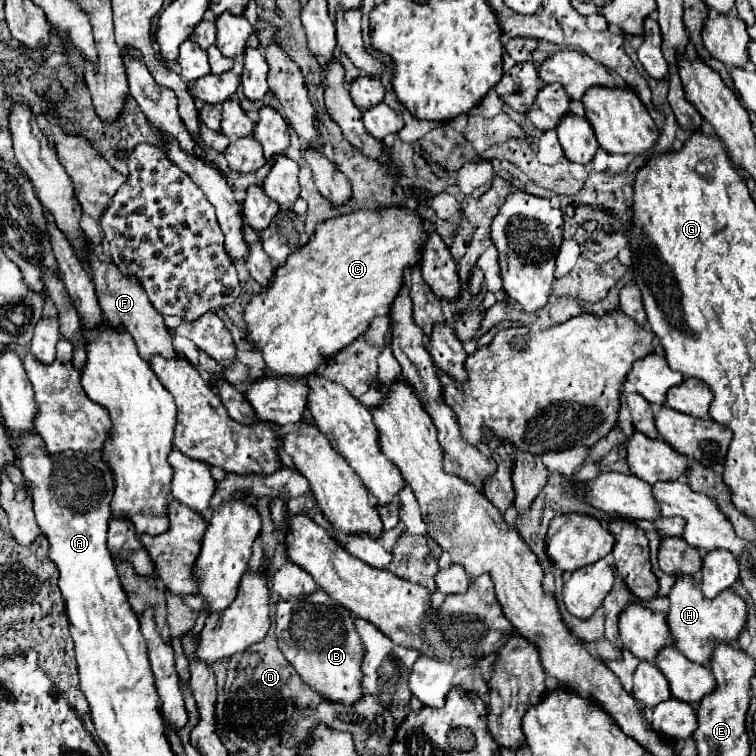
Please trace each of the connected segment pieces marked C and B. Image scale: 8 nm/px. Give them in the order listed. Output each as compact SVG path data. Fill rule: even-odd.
M387 208L383 214L377 214L377 212L349 212L349 214L343 214L343 216L337 216L337 218L331 218L327 222L321 222L317 224L315 228L315 234L311 236L311 240L299 248L297 252L293 252L287 262L283 266L279 266L271 278L271 284L267 288L263 288L259 294L253 294L251 296L251 302L245 306L245 312L243 312L243 320L247 324L247 342L253 350L259 350L263 354L263 360L267 364L267 368L271 370L271 374L275 376L289 376L289 378L307 378L311 374L315 374L319 370L319 366L325 362L325 360L331 360L339 350L343 350L345 346L349 346L357 336L361 336L369 322L375 318L375 316L385 316L389 312L389 306L393 302L393 298L397 296L399 288L403 286L403 270L407 266L413 266L419 262L419 250L423 248L423 242L425 242L425 232L423 232L423 224L419 220L419 216L413 212L413 210L397 210L397 208Z
M315 590L313 594L303 594L299 598L279 600L275 604L275 622L277 622L275 634L279 640L281 652L313 690L321 692L329 700L343 702L343 704L355 704L361 698L363 646L361 646L361 638L353 624L353 614L347 608L343 608L339 602L331 600L323 590Z

